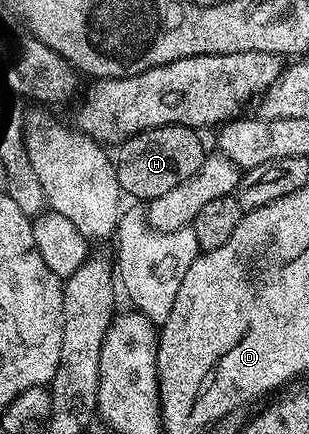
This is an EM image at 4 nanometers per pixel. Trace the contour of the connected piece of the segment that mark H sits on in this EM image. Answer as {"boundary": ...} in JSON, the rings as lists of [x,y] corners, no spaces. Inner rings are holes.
{"boundary":[[[182,125],[158,126],[156,129],[142,130],[134,137],[119,145],[116,152],[115,166],[117,168],[117,180],[123,193],[127,197],[134,197],[140,202],[149,202],[158,196],[164,196],[187,178],[192,177],[199,171],[206,157],[204,146],[193,127]]]}

